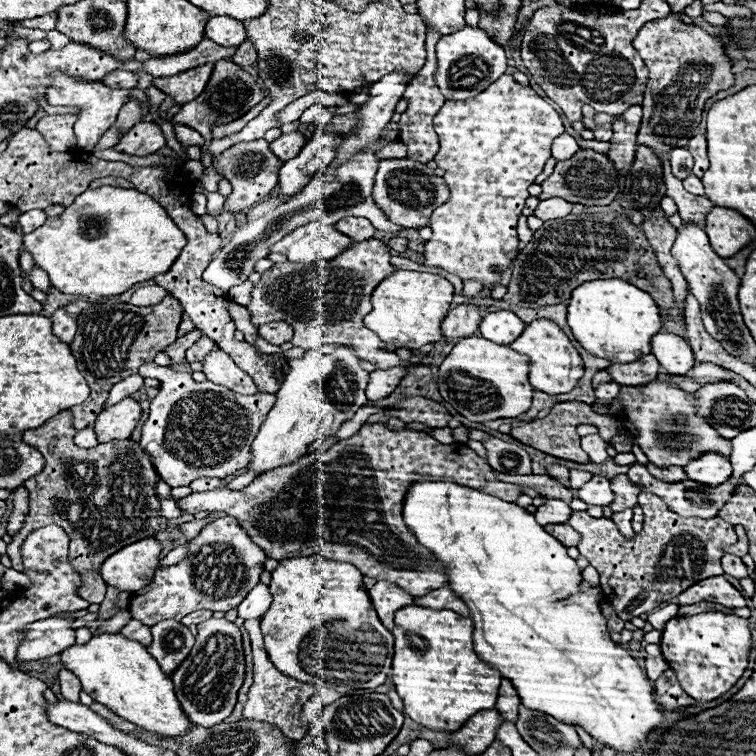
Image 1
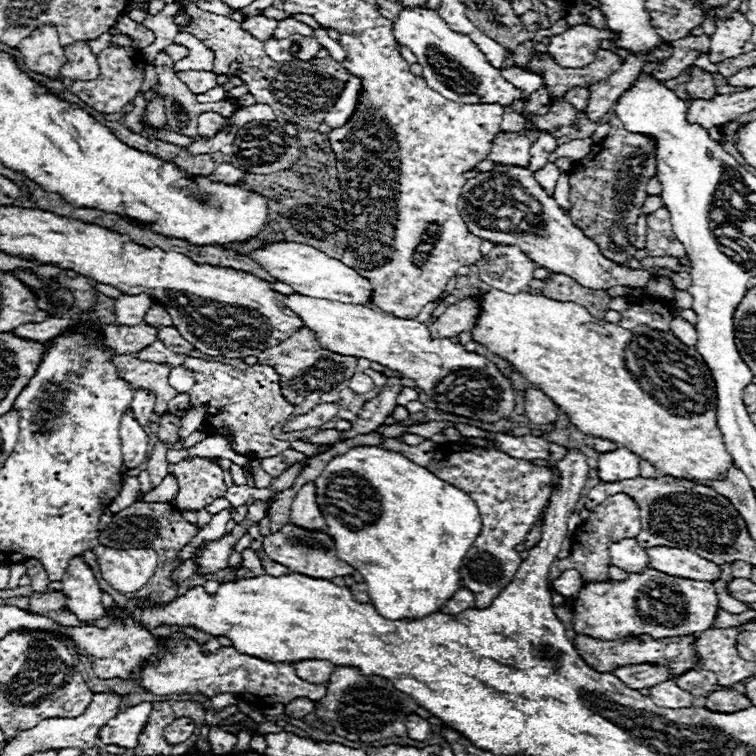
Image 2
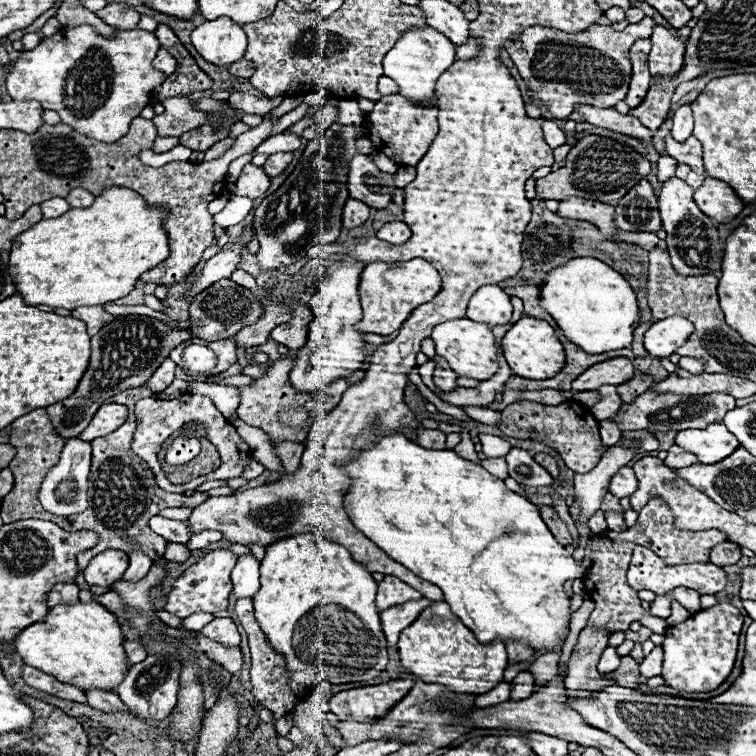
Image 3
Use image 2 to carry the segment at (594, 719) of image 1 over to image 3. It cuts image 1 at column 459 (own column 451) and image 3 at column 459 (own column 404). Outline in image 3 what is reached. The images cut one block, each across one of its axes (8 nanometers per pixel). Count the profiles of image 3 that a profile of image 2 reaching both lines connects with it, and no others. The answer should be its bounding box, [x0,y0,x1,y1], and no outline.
[344,434,584,654]

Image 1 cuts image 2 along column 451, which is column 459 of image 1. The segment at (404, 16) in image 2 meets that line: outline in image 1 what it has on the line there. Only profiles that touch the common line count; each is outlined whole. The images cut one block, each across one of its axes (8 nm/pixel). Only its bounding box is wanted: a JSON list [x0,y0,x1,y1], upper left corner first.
[436,24,506,100]

